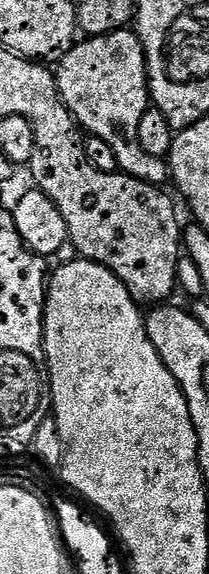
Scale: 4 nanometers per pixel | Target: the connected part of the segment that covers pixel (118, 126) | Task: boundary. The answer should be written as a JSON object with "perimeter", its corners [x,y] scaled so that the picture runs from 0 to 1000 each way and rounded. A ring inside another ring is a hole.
{"perimeter":[[[584,52],[522,56],[507,63],[407,66],[392,71],[392,77],[354,75],[287,99],[292,120],[278,117],[263,125],[292,169],[311,183],[330,186],[335,199],[364,206],[373,218],[421,235],[493,240],[493,247],[512,247],[512,254],[550,261],[565,294],[603,307],[641,307],[646,312],[708,321],[789,324],[794,319],[804,322],[818,314],[804,284],[703,268],[703,261],[665,254],[665,213],[722,185],[713,129],[694,124],[694,89],[675,78],[675,68],[651,54]]]}

